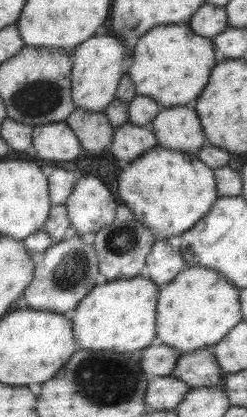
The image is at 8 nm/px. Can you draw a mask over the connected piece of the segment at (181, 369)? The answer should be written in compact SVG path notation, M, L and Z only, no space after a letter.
M208 347L181 354L170 375L184 381L191 388L201 388L220 383L224 371L218 365L212 347Z

